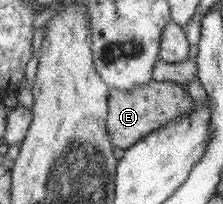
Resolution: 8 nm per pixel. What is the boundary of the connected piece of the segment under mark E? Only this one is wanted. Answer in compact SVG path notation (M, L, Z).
M152 80L146 85L136 85L132 91L118 91L110 89L108 95L108 117L106 131L112 144L126 149L152 133L176 121L180 117L190 116L195 111L194 99L187 93L184 86L172 81Z

